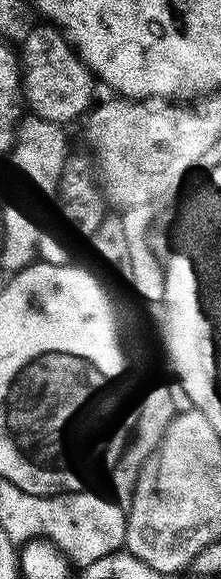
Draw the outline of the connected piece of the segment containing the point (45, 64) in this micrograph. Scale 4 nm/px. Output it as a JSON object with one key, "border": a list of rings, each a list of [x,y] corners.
{"border":[[[35,24],[32,35],[20,43],[20,68],[24,101],[33,116],[66,127],[77,117],[85,118],[95,104],[96,78],[56,25]]]}

